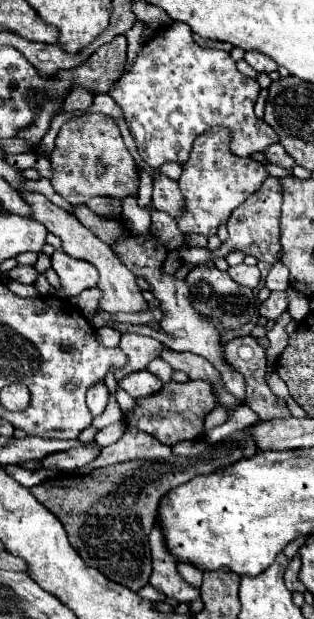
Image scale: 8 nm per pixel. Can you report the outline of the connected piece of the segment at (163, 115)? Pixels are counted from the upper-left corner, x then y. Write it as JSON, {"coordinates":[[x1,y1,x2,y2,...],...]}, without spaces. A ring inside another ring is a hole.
{"coordinates":[[172,23,168,29,156,33,138,53,138,59,130,73,122,75,108,95,118,103,124,113,124,119,130,127,130,133,136,141,138,153,146,165,158,167,168,161,184,165,190,157,192,143,210,127,228,127,232,131,232,149,240,157,250,157,252,153,264,153,272,143,278,143,276,131,270,129,262,119,254,115,254,103,258,99,260,85,256,79,244,77,238,73,234,59,226,51,204,49,192,39,192,31,186,23]]}

